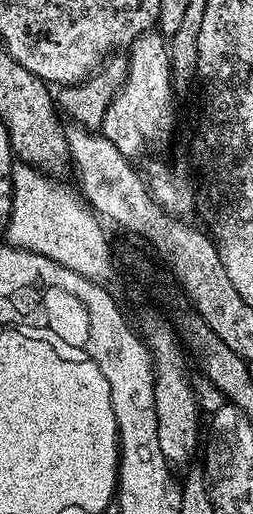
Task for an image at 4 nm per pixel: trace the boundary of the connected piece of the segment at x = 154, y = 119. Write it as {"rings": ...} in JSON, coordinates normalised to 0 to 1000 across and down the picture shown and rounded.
{"rings":[[[621,60],[573,64],[514,91],[514,119],[498,126],[490,169],[443,193],[427,216],[411,216],[411,239],[395,253],[474,294],[474,302],[542,309],[573,290],[605,282],[656,282],[688,259],[688,173],[672,138],[672,99],[660,74]]]}

